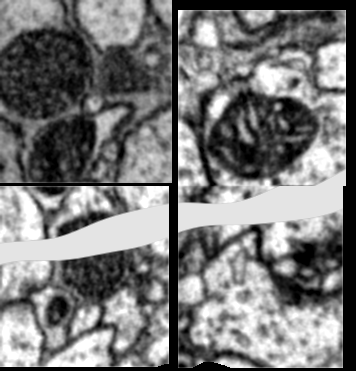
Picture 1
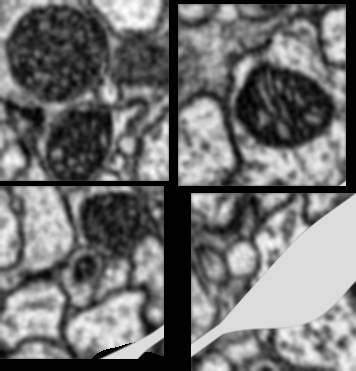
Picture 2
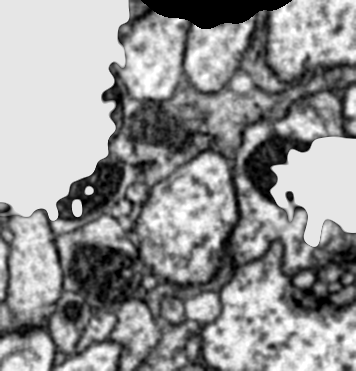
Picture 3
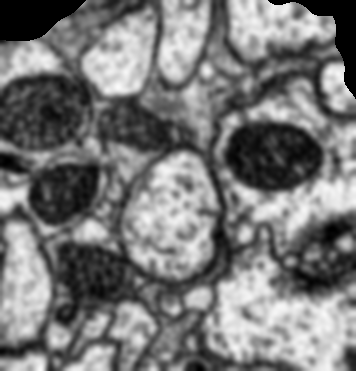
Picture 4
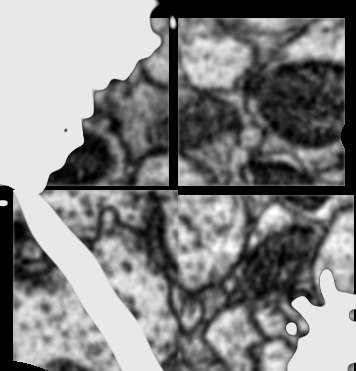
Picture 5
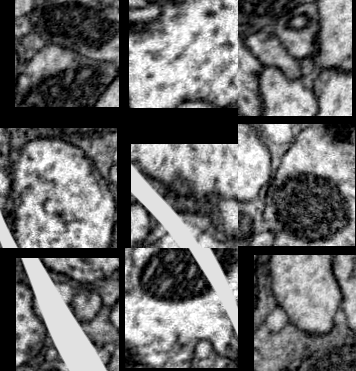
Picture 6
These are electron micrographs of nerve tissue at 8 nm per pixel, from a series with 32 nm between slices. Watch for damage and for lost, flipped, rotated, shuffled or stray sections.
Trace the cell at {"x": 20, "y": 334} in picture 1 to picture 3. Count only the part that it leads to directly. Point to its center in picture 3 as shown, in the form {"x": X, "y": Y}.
{"x": 22, "y": 361}

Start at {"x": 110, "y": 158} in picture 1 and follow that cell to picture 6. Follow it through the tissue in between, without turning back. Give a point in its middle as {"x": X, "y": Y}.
{"x": 19, "y": 27}

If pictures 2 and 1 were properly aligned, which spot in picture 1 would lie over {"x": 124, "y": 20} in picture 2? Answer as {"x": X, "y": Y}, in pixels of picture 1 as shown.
{"x": 108, "y": 39}

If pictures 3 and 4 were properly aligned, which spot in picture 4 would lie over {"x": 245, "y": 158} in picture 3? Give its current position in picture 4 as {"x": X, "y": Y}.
{"x": 219, "y": 148}

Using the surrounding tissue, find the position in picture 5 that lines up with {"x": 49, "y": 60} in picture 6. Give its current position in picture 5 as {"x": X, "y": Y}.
{"x": 274, "y": 215}

